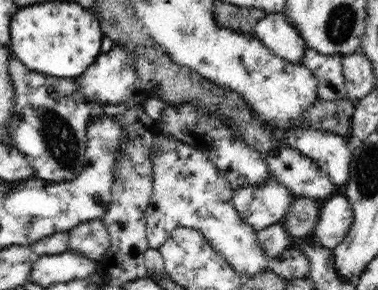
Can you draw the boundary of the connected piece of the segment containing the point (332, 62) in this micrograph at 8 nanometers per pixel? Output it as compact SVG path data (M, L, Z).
M307 49L302 64L316 76L318 99L339 101L347 98L341 55L325 55L314 49Z

